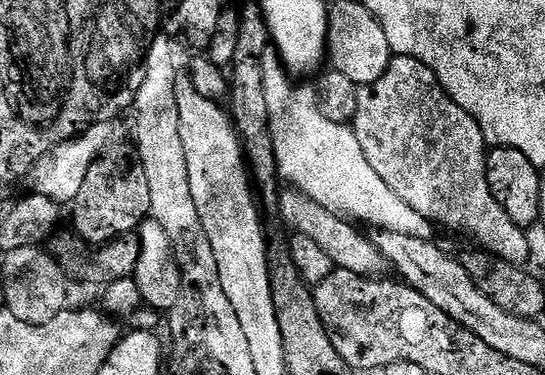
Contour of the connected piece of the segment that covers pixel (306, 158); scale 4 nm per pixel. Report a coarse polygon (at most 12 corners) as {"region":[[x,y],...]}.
{"region":[[272,50],[262,83],[279,179],[372,230],[432,240]]}

